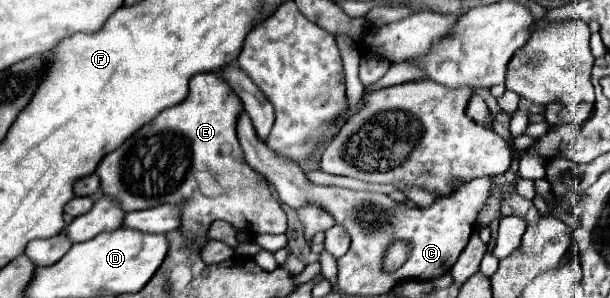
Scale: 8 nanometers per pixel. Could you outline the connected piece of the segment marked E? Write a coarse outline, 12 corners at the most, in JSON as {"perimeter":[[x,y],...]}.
{"perimeter":[[215,72],[99,162],[125,212],[181,204],[201,252],[225,220],[283,234]]}

